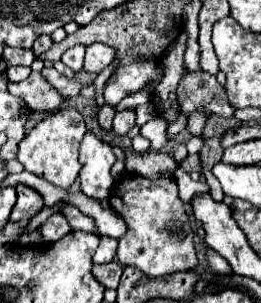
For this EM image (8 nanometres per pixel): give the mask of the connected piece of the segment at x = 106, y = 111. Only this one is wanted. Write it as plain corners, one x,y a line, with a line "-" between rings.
107,105
101,107
101,111
99,111
99,115
97,115
97,121
99,121
99,127
101,127
103,131
111,131
113,115
115,115
115,109
113,109
113,107
107,107

